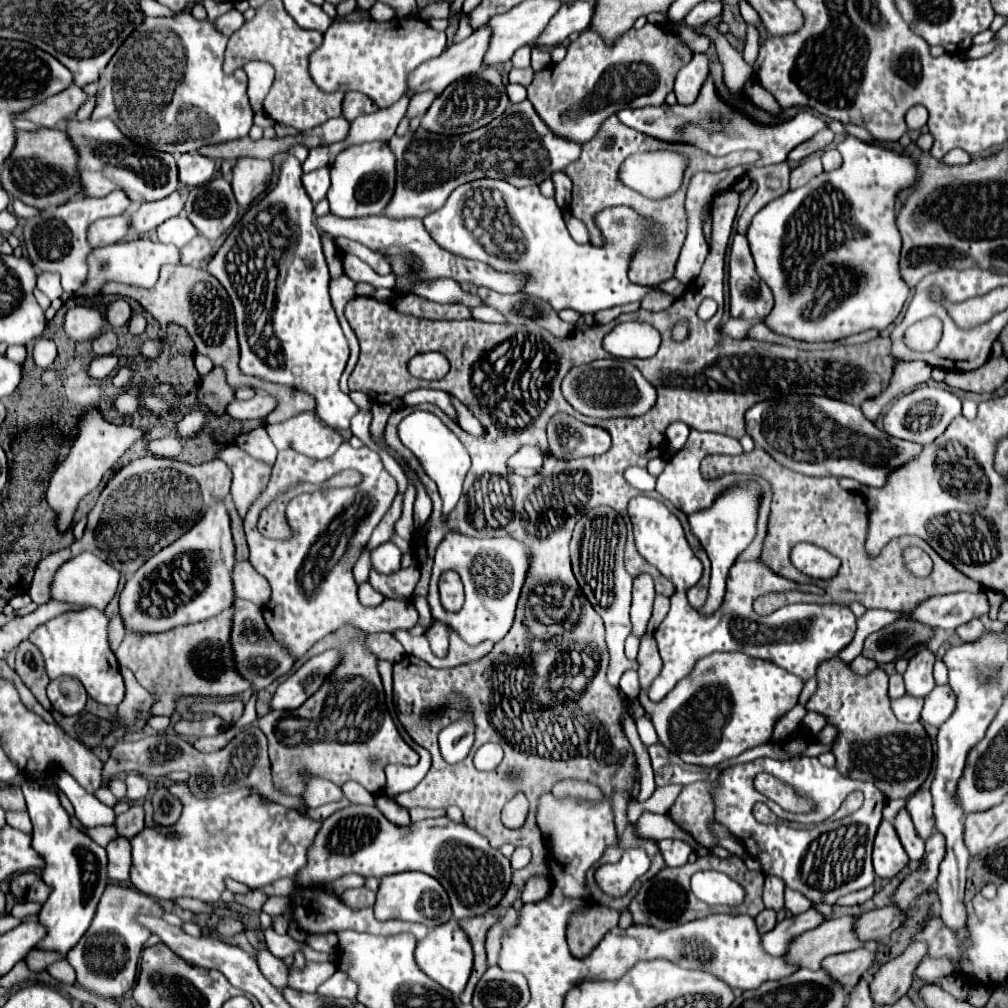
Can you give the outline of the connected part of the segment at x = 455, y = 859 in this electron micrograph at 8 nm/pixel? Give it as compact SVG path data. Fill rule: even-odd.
M353 804L337 810L323 822L309 848L309 862L299 878L311 884L329 884L351 872L365 878L383 878L407 870L419 870L437 878L449 894L453 916L457 920L485 914L497 906L511 882L509 860L499 850L491 848L485 836L461 822L431 818L397 828L373 806Z

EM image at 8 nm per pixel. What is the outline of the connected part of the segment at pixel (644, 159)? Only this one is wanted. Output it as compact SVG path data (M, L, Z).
M645 152L629 156L619 176L625 186L657 200L679 188L685 164L685 158L675 152Z

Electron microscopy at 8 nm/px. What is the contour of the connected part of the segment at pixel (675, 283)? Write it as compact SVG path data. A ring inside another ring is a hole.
M672 278L666 282L663 282L657 286L652 286L651 289L662 290L675 298L682 296L686 290L686 286L681 284L677 279Z

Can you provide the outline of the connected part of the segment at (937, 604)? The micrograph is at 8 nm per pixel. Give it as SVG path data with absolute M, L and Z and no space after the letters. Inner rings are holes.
M957 592L947 596L933 596L919 604L911 612L913 620L921 620L923 624L943 628L943 630L955 630L961 624L967 624L973 618L979 618L989 612L989 600L985 592L969 594L969 592Z

